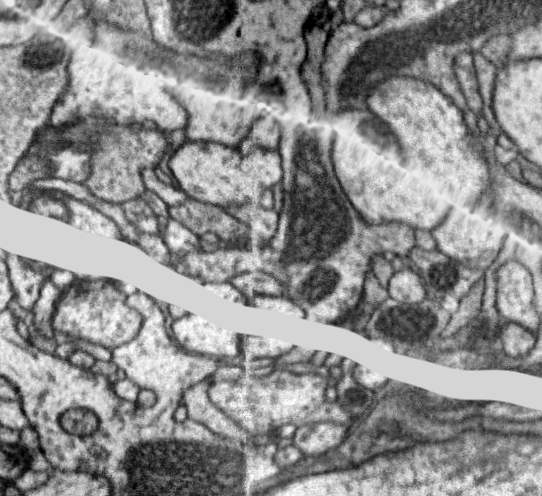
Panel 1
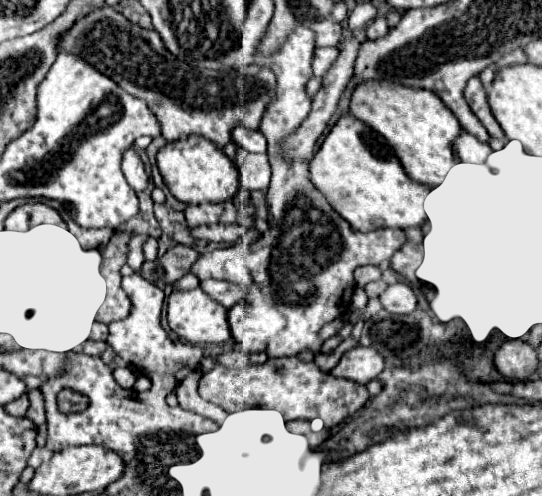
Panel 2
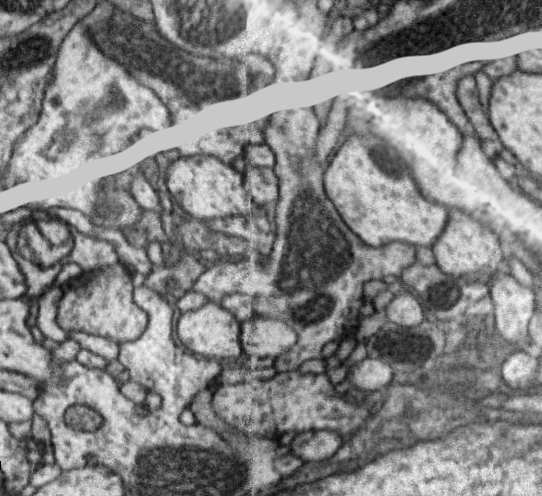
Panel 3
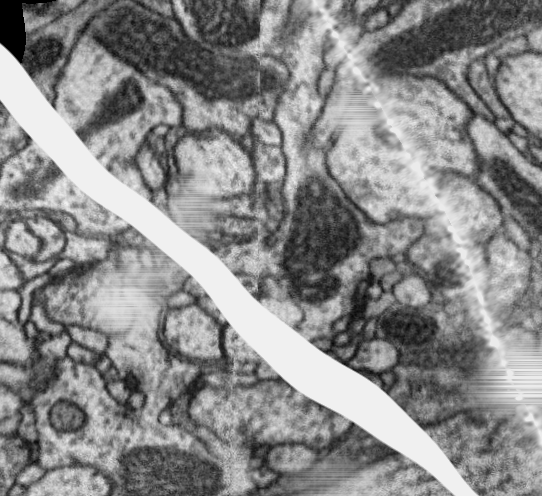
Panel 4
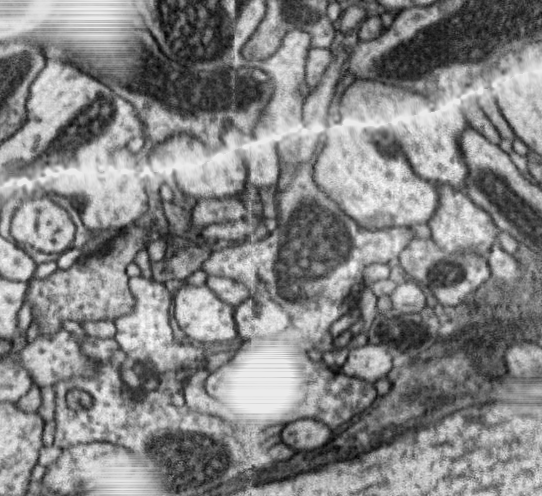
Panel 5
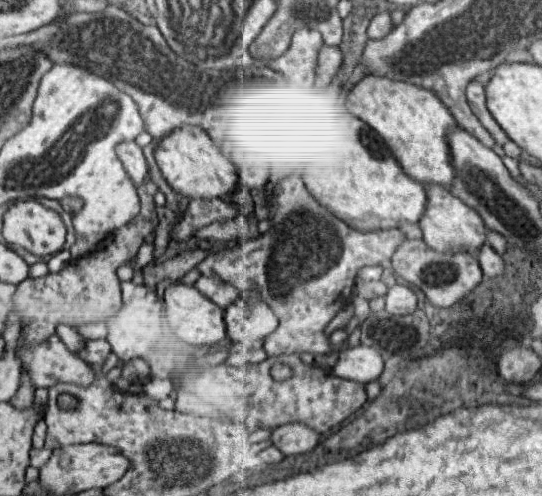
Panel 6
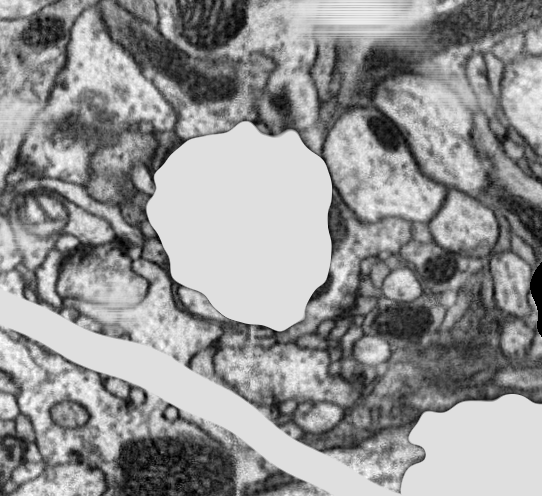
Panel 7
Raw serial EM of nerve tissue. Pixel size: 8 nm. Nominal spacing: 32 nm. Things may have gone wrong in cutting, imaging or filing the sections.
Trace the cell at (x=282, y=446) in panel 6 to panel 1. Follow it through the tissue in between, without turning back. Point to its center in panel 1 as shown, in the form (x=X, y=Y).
(x=316, y=439)

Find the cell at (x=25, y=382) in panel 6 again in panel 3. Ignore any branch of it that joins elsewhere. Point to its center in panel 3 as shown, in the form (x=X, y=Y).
(x=22, y=430)

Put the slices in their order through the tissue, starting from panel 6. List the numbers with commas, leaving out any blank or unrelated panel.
6, 5, 2, 4, 3, 7, 1

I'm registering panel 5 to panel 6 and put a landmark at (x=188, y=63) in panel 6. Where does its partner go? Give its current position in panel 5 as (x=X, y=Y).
(x=180, y=65)

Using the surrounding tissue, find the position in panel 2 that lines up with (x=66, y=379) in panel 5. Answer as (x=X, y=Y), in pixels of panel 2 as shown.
(x=58, y=381)

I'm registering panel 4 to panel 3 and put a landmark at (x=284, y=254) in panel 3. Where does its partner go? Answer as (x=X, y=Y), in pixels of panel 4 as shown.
(x=291, y=234)

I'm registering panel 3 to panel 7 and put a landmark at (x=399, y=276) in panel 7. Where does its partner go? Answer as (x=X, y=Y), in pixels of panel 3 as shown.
(x=402, y=300)

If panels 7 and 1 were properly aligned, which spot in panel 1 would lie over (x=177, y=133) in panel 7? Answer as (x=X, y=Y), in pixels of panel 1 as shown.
(x=184, y=130)

